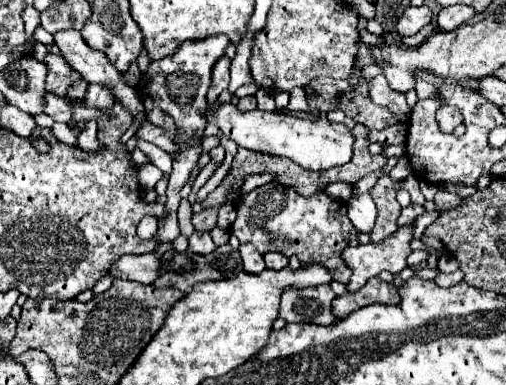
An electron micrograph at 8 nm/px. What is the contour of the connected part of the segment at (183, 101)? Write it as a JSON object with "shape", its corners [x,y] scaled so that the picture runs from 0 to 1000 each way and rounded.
{"shape":[[[447,91],[407,96],[407,106],[372,106],[360,117],[360,127],[352,127],[352,138],[344,138],[344,148],[300,158],[281,190],[269,226],[273,252],[281,252],[289,283],[316,278],[348,314],[348,366],[368,366],[383,345],[399,351],[407,330],[407,314],[399,314],[399,283],[407,278],[407,236],[419,210],[419,174],[443,143],[455,112],[458,106]]]}

